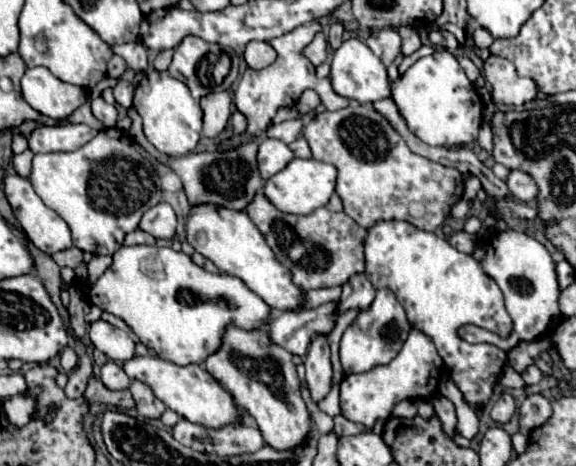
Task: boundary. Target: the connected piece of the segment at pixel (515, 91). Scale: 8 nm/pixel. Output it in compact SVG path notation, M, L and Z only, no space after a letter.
M491 55L483 67L485 79L491 83L493 101L505 105L523 105L537 97L537 85L529 77L521 77L509 59Z

